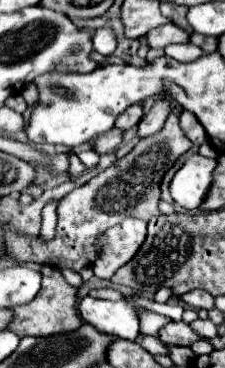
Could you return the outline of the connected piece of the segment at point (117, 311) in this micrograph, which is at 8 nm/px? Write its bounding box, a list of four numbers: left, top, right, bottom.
[79,294,183,340]

